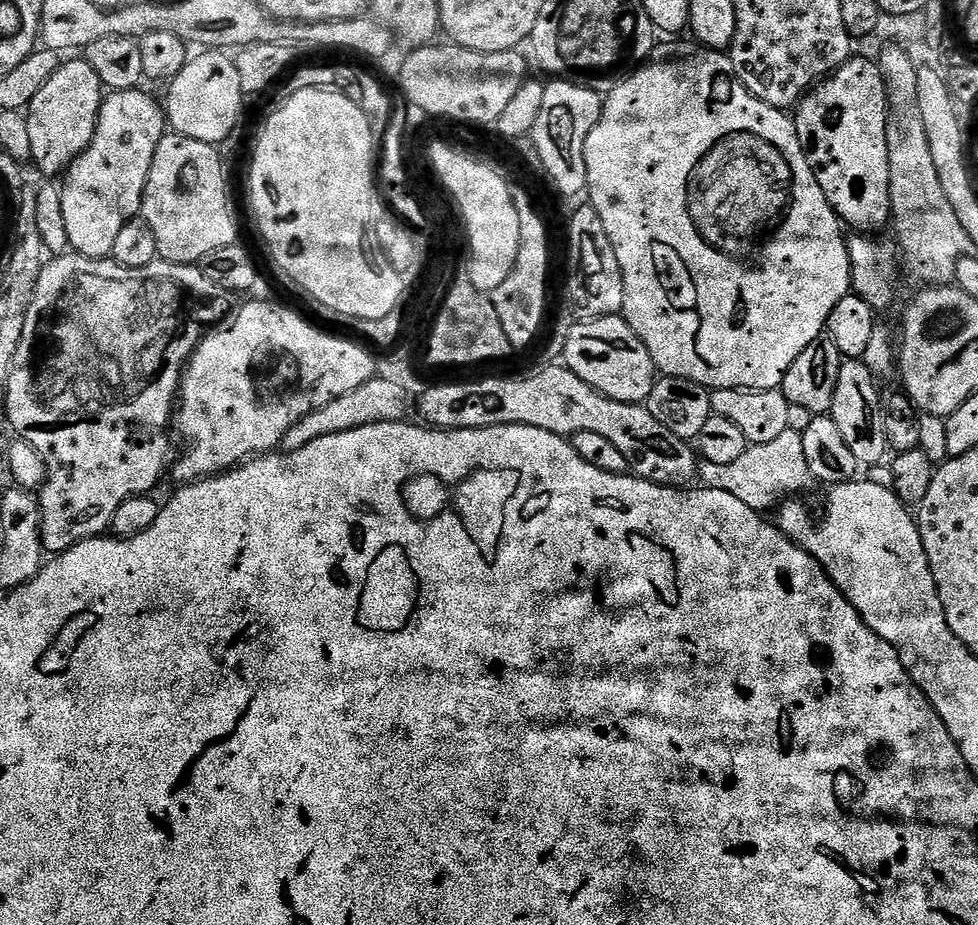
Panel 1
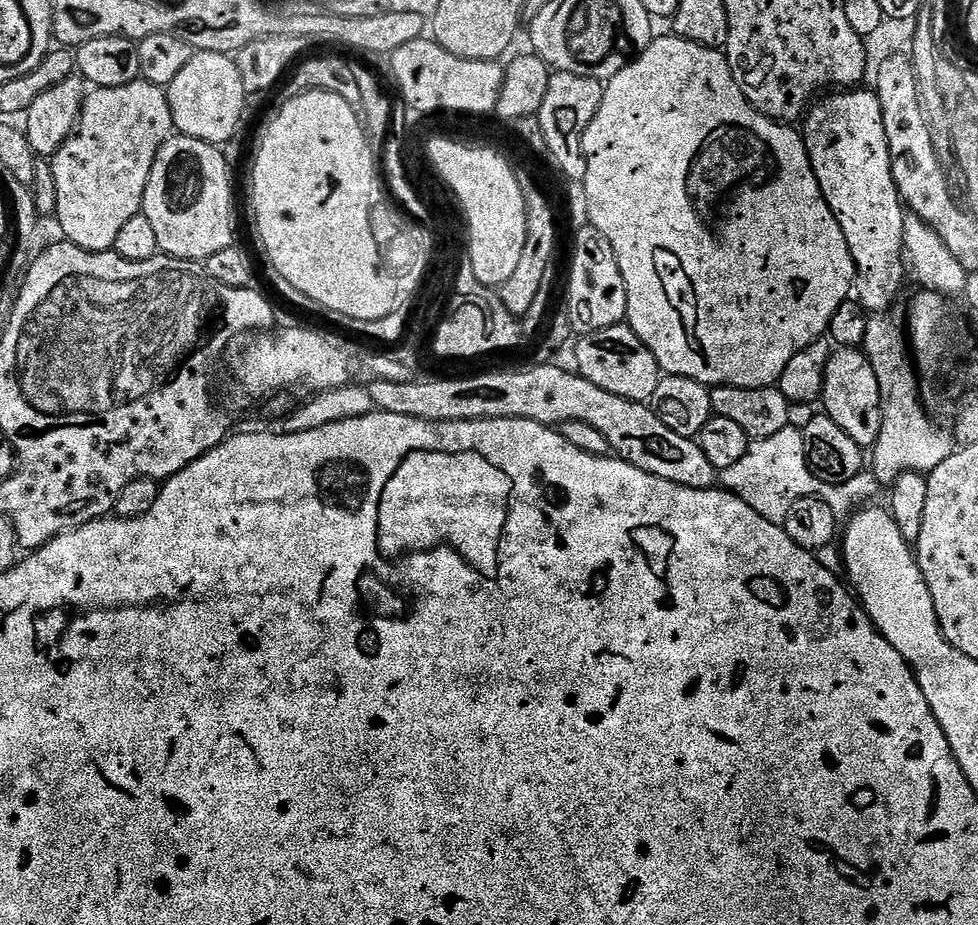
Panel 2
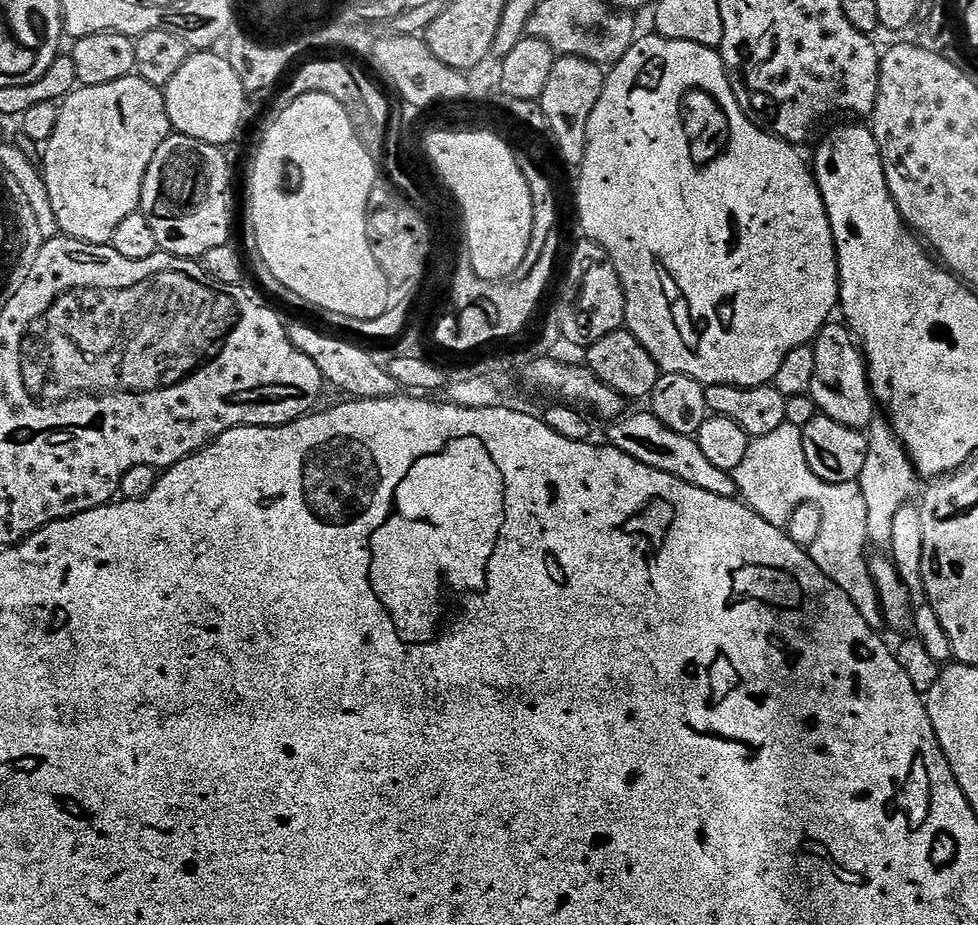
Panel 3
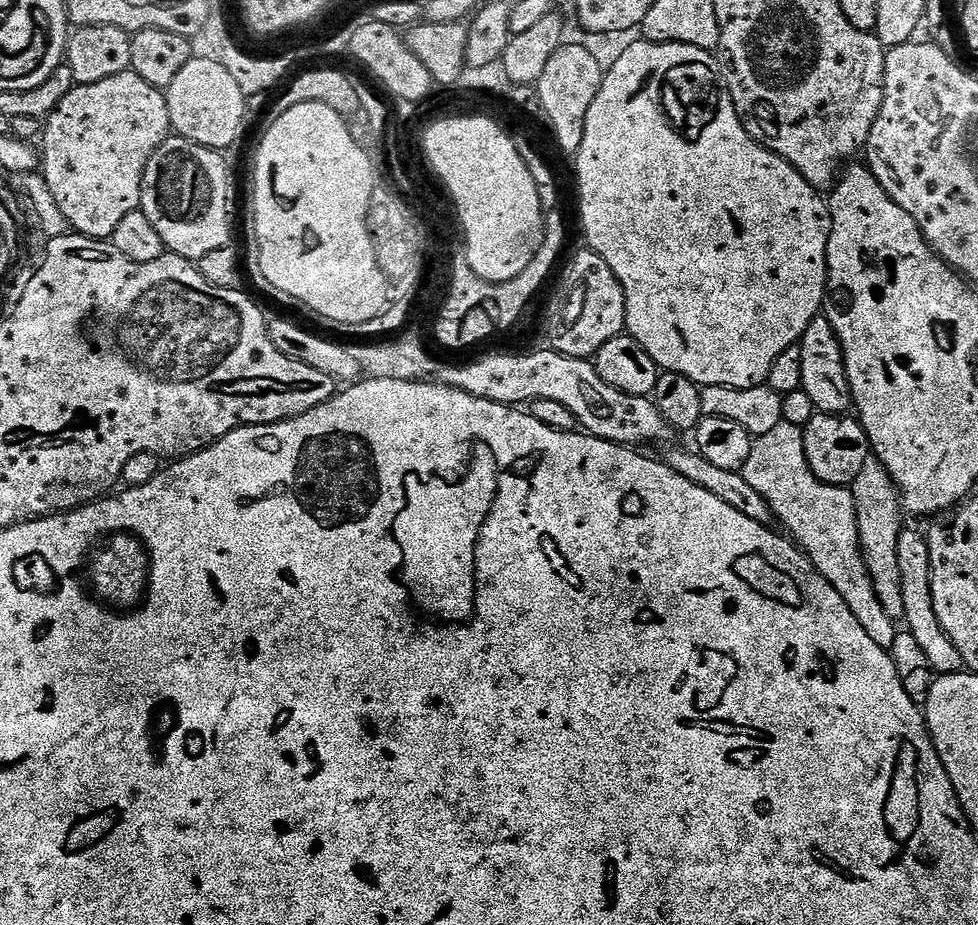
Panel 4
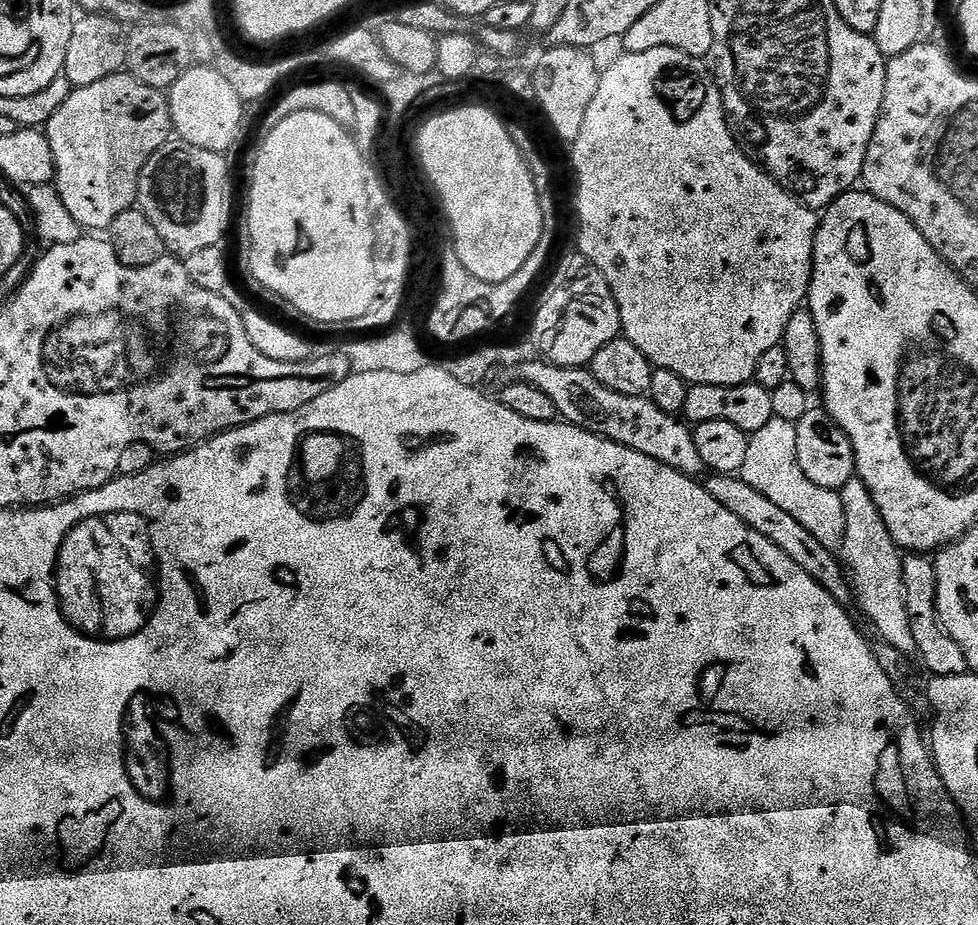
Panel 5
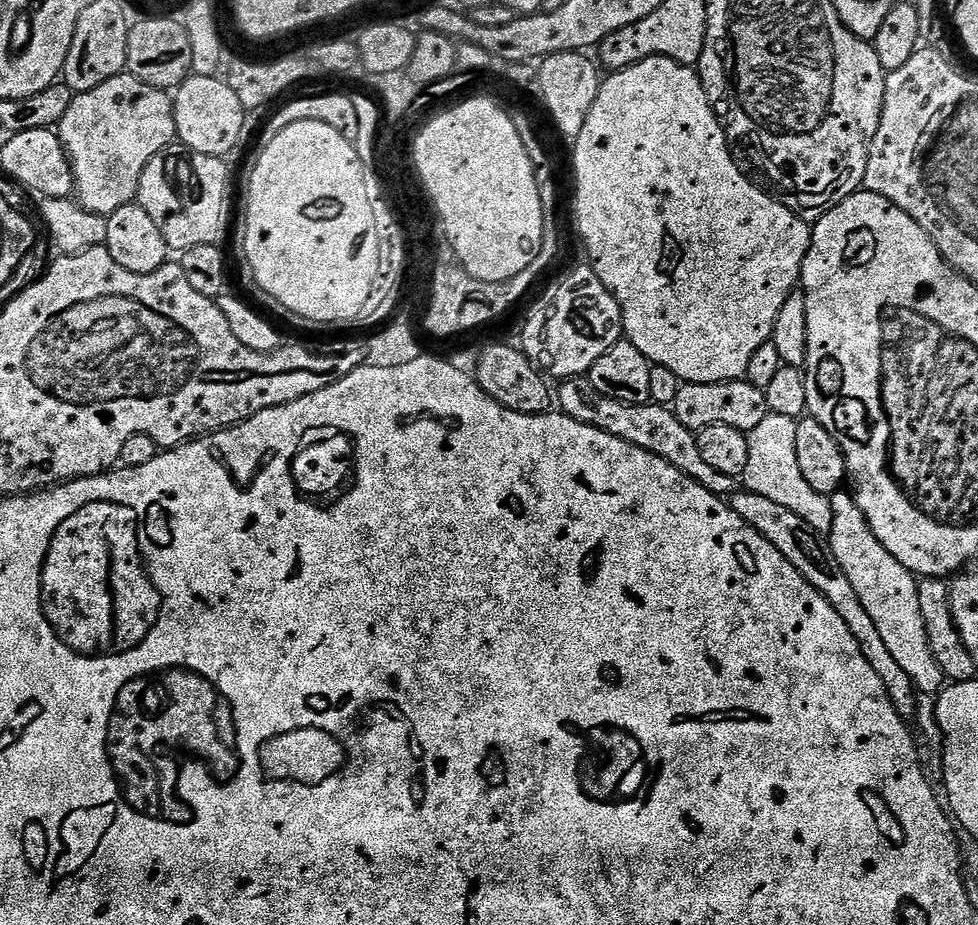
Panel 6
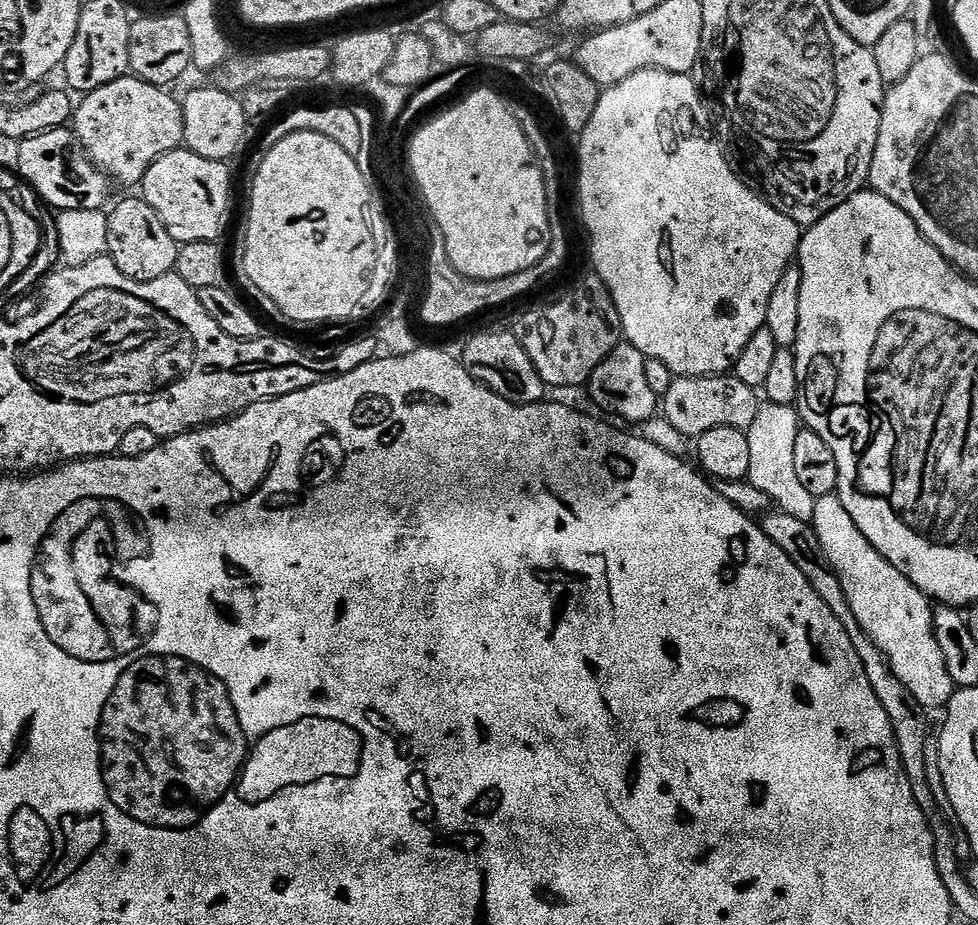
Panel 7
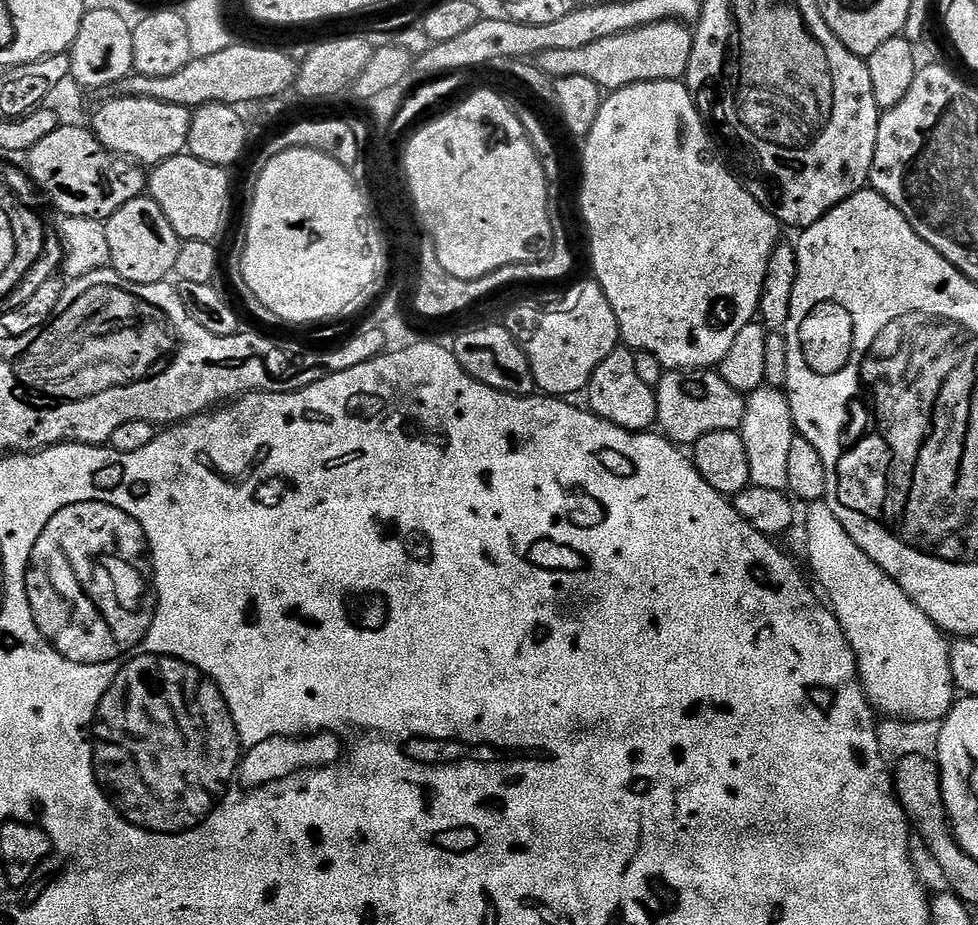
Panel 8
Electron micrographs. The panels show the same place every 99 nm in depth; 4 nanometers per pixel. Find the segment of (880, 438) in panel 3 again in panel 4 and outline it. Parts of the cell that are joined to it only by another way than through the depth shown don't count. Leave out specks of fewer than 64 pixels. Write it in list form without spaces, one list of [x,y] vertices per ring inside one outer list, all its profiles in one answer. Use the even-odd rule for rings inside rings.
[[[875,458],[868,459],[866,466],[862,466],[862,470],[858,470],[858,478],[852,480],[850,491],[858,516],[860,549],[864,555],[866,570],[870,574],[874,594],[877,595],[878,602],[882,604],[882,610],[888,617],[899,621],[904,615],[902,573],[898,571],[898,538],[902,531],[900,494],[896,490],[896,485],[888,477],[888,471]]]

